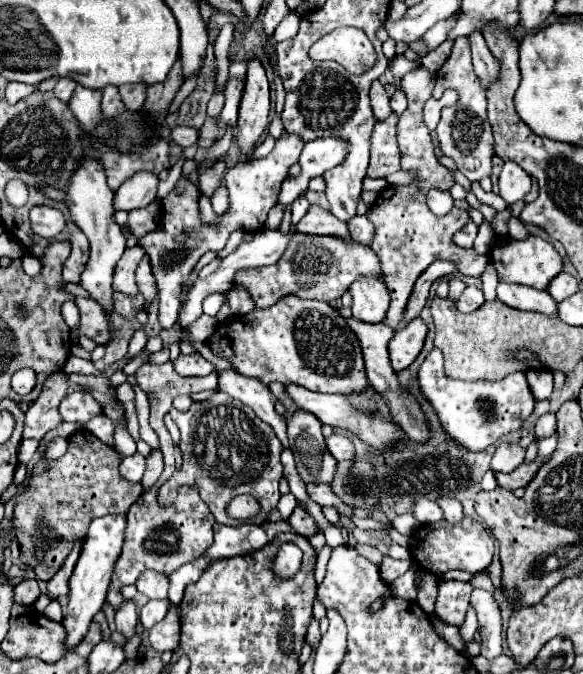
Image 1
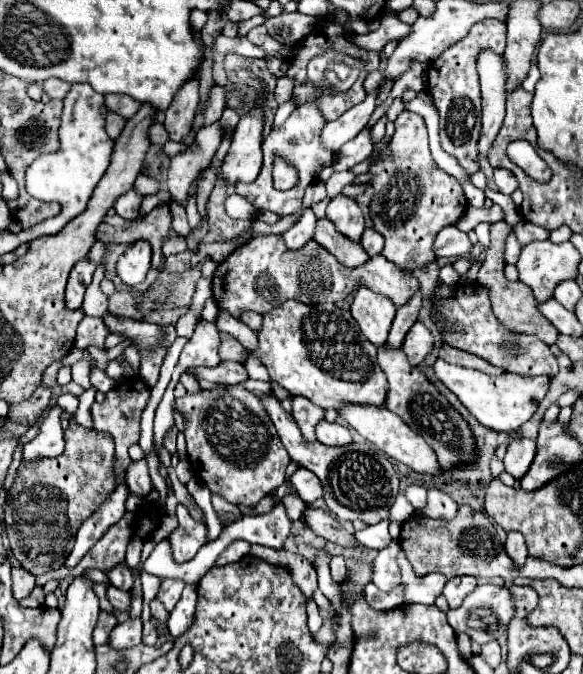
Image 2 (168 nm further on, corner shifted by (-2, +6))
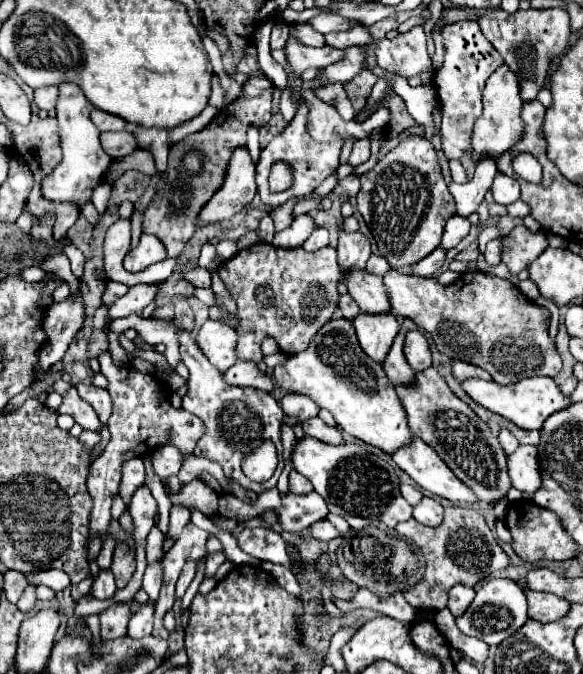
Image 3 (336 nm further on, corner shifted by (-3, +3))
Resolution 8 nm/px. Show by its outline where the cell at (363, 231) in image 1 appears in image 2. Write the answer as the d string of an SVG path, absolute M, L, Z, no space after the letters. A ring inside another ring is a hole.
M366 228L366 232L364 232L364 236L362 236L362 248L370 254L370 256L374 256L374 254L380 254L382 252L382 246L384 246L384 238L376 232L376 230L372 230L372 228Z

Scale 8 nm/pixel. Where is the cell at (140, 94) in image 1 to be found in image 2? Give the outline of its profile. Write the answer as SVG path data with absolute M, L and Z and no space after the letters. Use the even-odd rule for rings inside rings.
M108 94L106 96L106 110L122 116L124 120L130 120L140 108L140 102L128 98L128 96L120 96L120 94Z

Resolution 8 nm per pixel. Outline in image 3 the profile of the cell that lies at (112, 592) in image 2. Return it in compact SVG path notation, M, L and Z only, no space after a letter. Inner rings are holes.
M101 571L99 577L93 581L93 587L91 587L91 595L95 599L113 599L117 587L115 587L115 579L113 579L113 573L111 571Z

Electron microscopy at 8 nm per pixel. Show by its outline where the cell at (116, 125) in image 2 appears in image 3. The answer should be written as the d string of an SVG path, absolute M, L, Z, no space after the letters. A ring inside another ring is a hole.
M107 131L101 133L101 145L113 159L121 159L139 149L137 139L129 131Z

